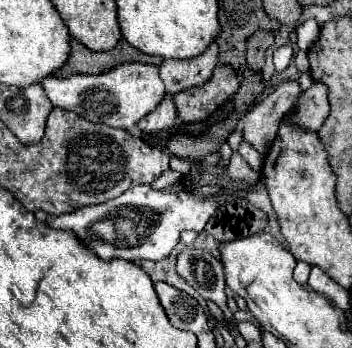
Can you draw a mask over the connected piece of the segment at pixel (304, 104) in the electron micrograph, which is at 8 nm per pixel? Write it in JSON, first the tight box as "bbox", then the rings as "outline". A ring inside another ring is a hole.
{"bbox":[292,83,330,131],"outline":[[[312,83],[312,87],[300,95],[292,113],[296,127],[302,127],[306,131],[320,131],[324,119],[328,119],[330,113],[326,93],[328,91],[322,83]]]}

